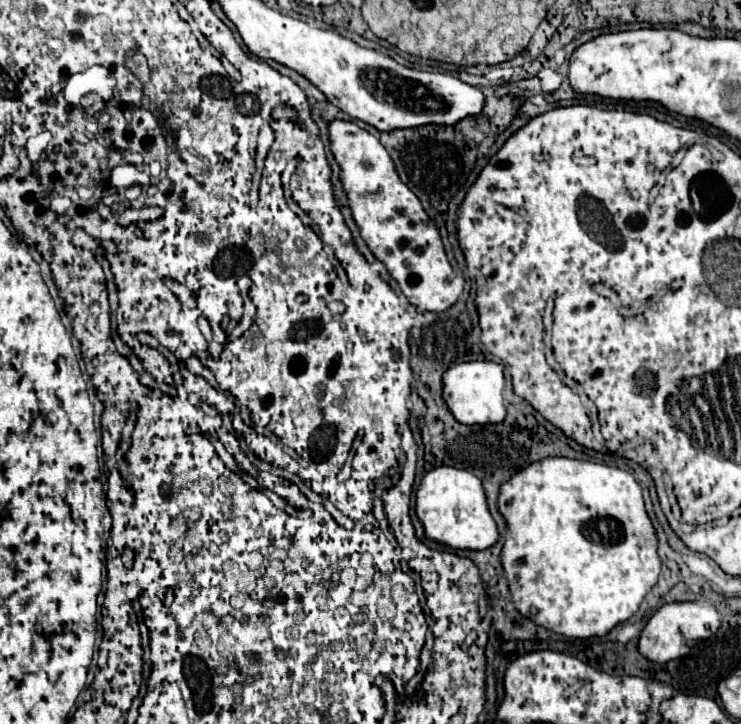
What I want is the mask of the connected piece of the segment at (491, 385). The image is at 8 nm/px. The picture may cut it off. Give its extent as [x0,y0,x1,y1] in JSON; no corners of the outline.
[443,362,507,424]

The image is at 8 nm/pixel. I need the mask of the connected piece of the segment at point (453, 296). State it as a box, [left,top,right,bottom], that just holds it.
[329,122,465,312]

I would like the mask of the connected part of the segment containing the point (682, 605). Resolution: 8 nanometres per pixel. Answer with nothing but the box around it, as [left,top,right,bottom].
[639,602,721,662]

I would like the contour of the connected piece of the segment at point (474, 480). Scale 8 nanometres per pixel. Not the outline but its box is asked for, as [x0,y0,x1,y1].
[415,466,499,550]

